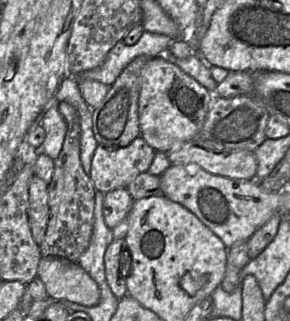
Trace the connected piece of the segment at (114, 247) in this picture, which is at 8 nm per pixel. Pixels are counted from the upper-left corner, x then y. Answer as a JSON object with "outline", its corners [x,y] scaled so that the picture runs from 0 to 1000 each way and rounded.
{"outline":[[[431,741],[386,745],[359,794],[362,860],[407,931],[438,919],[434,866],[448,847],[448,819],[452,794]]]}

